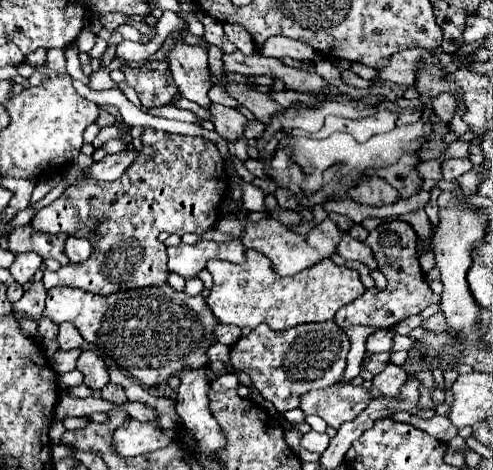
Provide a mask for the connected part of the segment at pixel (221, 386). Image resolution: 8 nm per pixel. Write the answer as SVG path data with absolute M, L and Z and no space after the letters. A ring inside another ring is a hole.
M226 373L226 375L220 375L210 387L214 391L228 391L228 389L236 389L238 385L240 385L240 379L236 375L232 375L232 373Z

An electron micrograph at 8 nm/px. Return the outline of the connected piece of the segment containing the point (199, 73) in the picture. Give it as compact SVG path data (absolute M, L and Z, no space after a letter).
M182 35L174 37L176 45L166 53L170 73L180 89L180 95L208 107L208 51L200 45L188 45Z

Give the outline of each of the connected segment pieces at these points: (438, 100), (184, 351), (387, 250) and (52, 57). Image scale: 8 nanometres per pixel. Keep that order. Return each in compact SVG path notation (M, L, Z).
M444 93L444 95L438 95L432 99L433 110L436 111L436 115L448 123L454 113L456 113L456 107L458 107L458 97L452 95L452 93Z
M168 283L144 289L126 289L112 295L94 295L74 287L54 287L48 291L44 315L58 325L64 321L74 323L82 331L86 343L98 347L106 357L114 359L134 379L148 387L154 387L172 375L180 375L186 369L206 367L210 363L208 349L216 343L214 327L218 325L214 313L210 311L202 295L190 297L184 291L176 291Z
M384 221L376 229L370 231L366 245L372 249L378 269L384 273L388 287L384 291L370 289L364 295L360 295L350 305L344 305L334 321L346 329L350 325L372 325L372 327L394 327L398 321L422 313L428 305L438 303L440 297L428 287L424 273L420 269L418 257L416 257L416 231L406 221Z
M52 49L48 51L45 64L52 71L66 71L64 69L64 51L62 49Z

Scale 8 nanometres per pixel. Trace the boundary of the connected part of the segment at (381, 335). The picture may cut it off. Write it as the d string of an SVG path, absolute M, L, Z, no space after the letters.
M393 329L390 331L378 330L372 333L374 336L369 336L366 340L366 350L372 353L390 352L395 334Z

